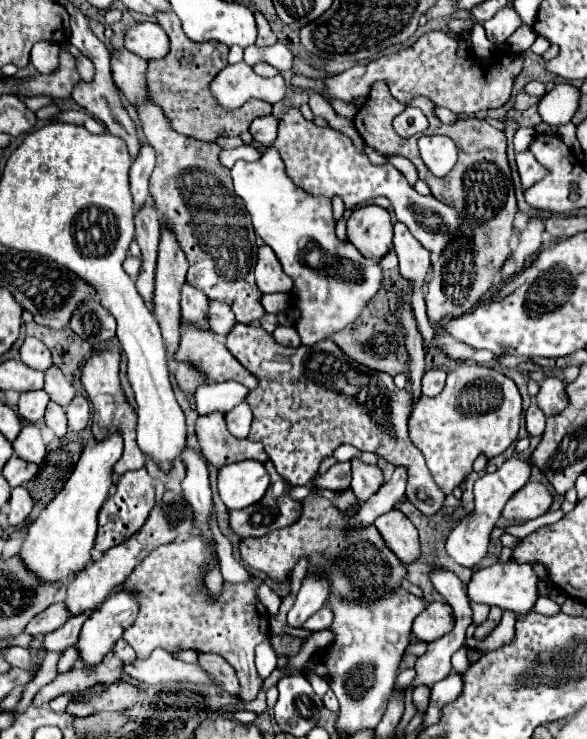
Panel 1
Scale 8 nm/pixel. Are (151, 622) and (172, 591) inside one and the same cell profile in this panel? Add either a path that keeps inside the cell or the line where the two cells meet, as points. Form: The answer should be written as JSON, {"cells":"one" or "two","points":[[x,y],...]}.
{"cells":"one","points":[[158,605]]}

